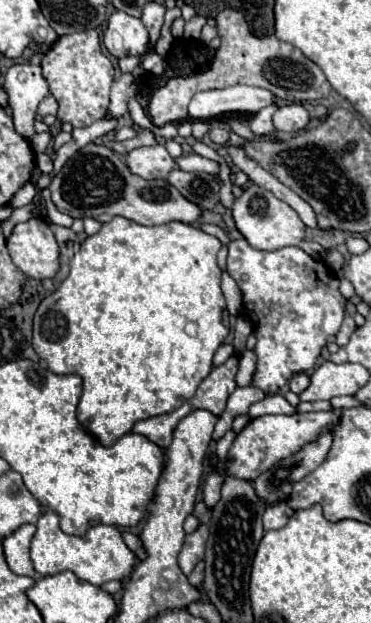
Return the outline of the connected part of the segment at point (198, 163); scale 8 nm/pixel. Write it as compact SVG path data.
M188 154L188 156L180 156L174 158L176 166L186 170L186 172L208 172L208 174L216 174L220 170L218 162L212 162L208 158L202 158L198 154Z

